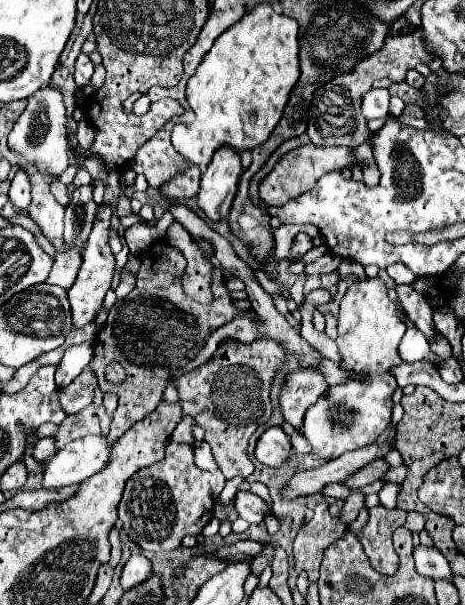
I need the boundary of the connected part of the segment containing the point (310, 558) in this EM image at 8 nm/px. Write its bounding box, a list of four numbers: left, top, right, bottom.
[294,501,346,585]

